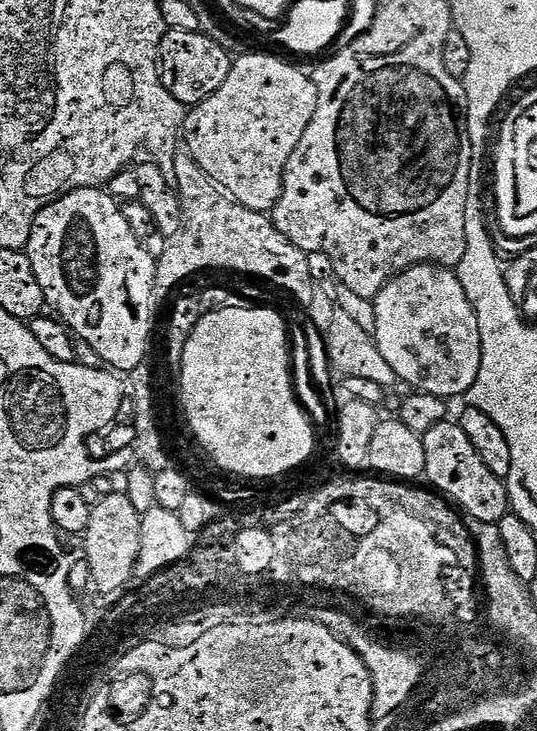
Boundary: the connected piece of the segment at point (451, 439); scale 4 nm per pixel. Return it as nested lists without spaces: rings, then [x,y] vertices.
[[[447,420],[439,423],[438,426],[434,426],[432,430],[428,431],[422,439],[426,450],[427,470],[425,475],[427,480],[429,479],[434,484],[432,486],[439,493],[454,501],[466,514],[468,512],[467,517],[469,519],[497,524],[511,513],[507,483],[486,466],[482,458],[479,457],[478,450],[474,449],[470,438],[467,437],[466,432],[462,430],[457,421]]]

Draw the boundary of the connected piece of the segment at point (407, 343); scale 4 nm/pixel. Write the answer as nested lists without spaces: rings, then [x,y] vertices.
[[[415,264],[404,272],[399,272],[387,286],[376,296],[375,301],[376,333],[374,339],[382,351],[386,362],[393,367],[397,379],[410,385],[411,389],[420,392],[430,393],[431,396],[442,397],[447,400],[454,399],[454,396],[463,397],[473,388],[481,372],[481,330],[478,325],[477,312],[474,310],[470,298],[466,298],[466,290],[462,290],[462,282],[457,278],[455,271],[438,264]]]

